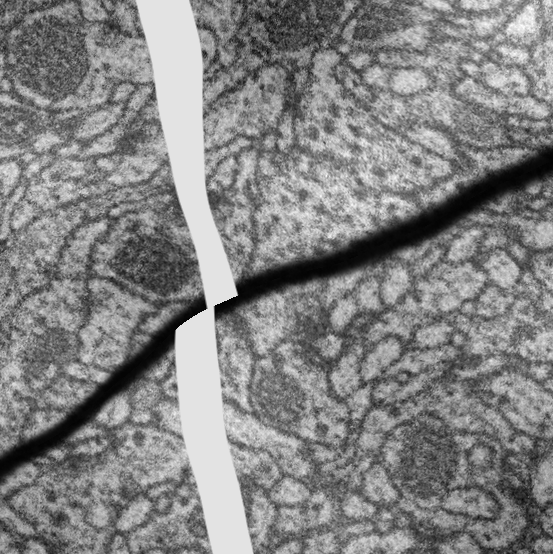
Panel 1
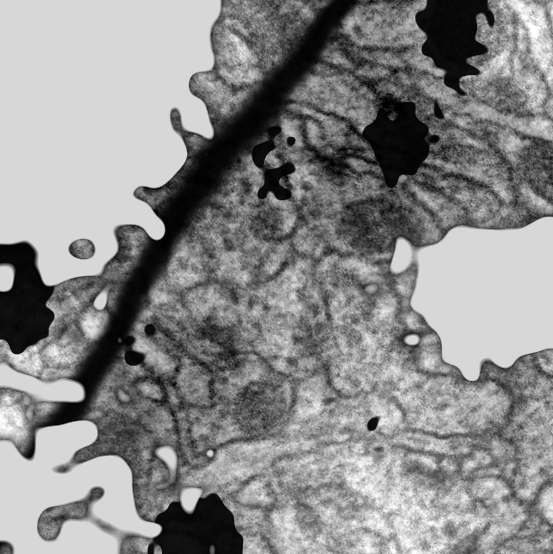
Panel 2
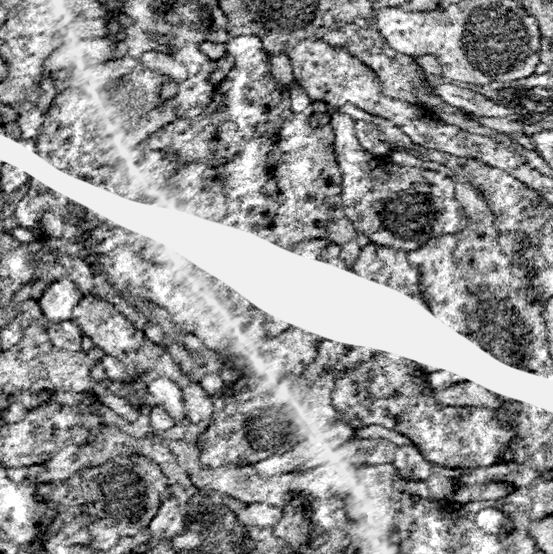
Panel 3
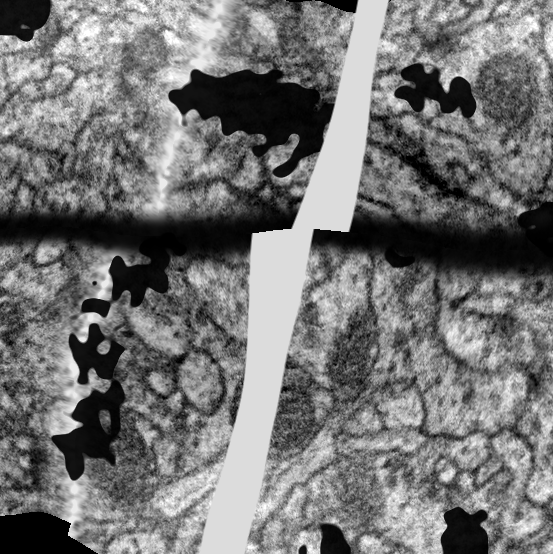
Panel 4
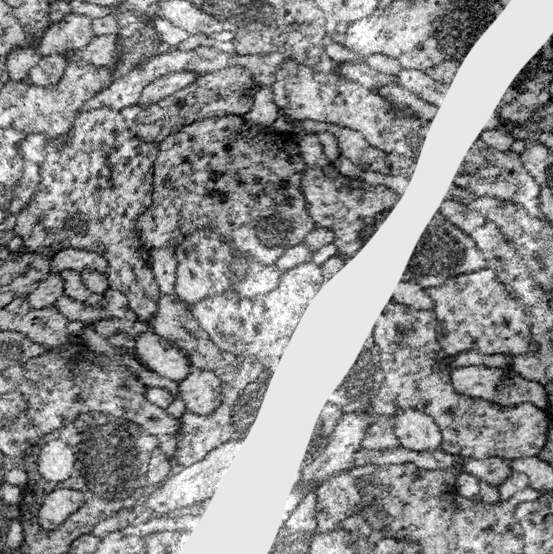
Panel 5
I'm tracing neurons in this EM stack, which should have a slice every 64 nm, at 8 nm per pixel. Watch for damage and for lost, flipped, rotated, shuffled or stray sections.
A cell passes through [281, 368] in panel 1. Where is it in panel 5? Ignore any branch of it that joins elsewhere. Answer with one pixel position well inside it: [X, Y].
[250, 401]

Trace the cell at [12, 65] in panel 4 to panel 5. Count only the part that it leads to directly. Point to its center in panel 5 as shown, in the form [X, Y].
[19, 60]

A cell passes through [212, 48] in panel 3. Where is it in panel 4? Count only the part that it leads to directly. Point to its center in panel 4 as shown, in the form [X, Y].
[169, 39]

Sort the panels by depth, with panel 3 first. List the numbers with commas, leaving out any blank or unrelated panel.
3, 1, 2, 5, 4

